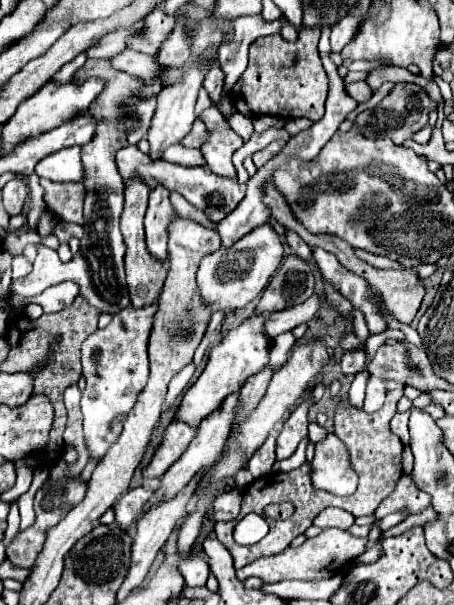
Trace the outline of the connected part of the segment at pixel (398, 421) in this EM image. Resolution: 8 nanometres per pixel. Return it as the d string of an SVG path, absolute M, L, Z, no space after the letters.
M409 411L403 413L397 412L390 421L390 429L392 433L400 437L403 444L408 444L410 438L408 430L409 417Z

